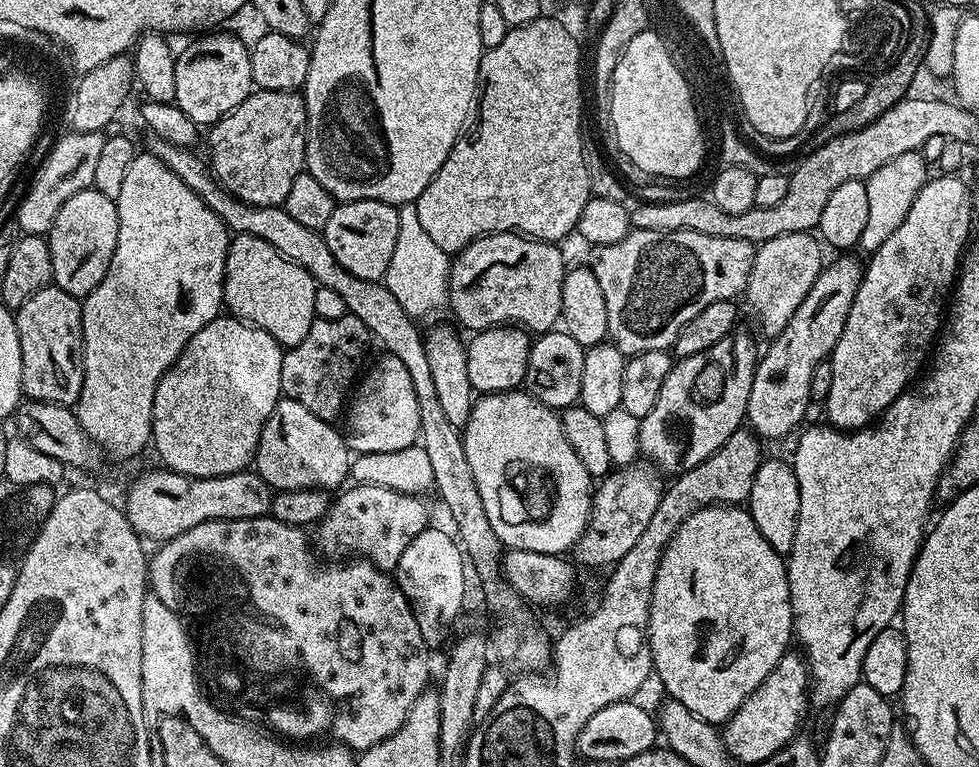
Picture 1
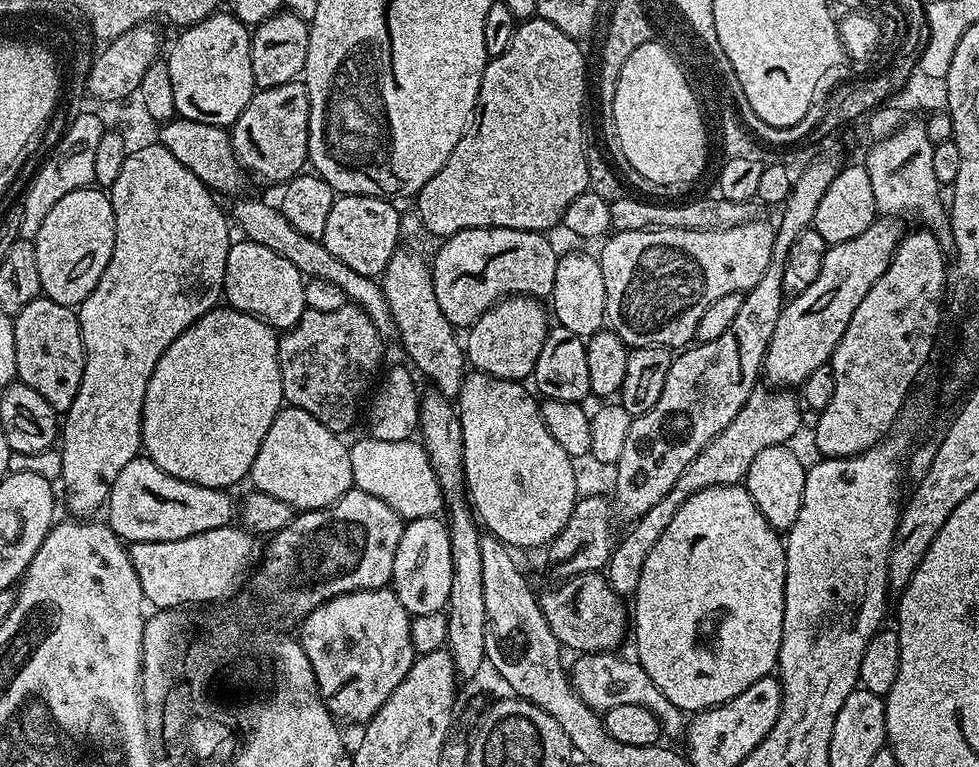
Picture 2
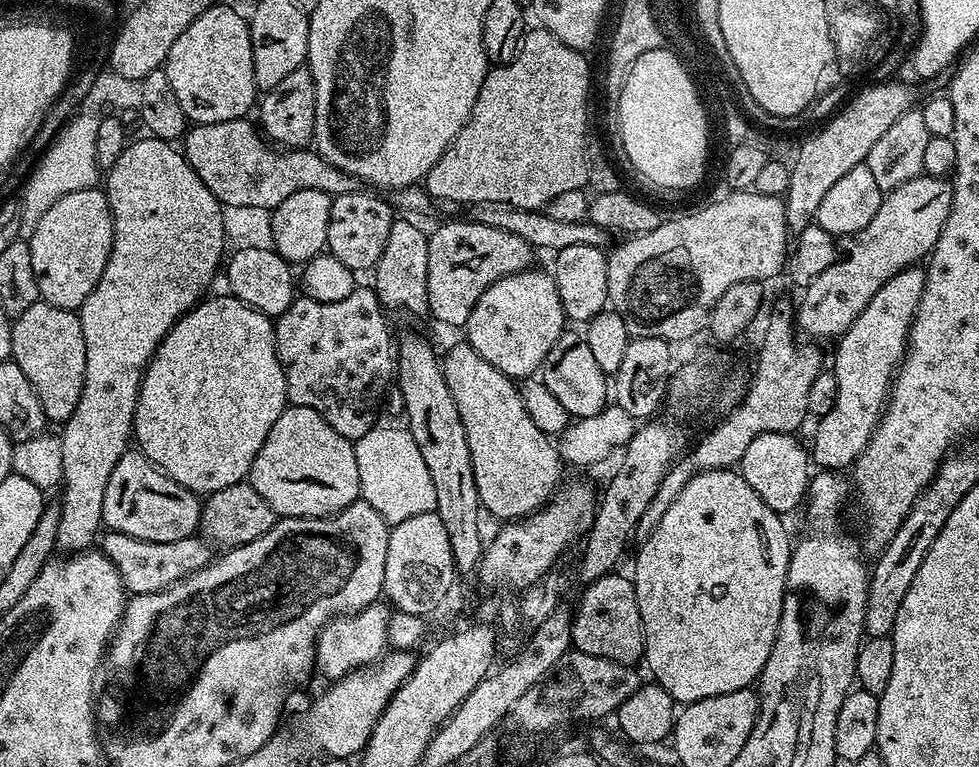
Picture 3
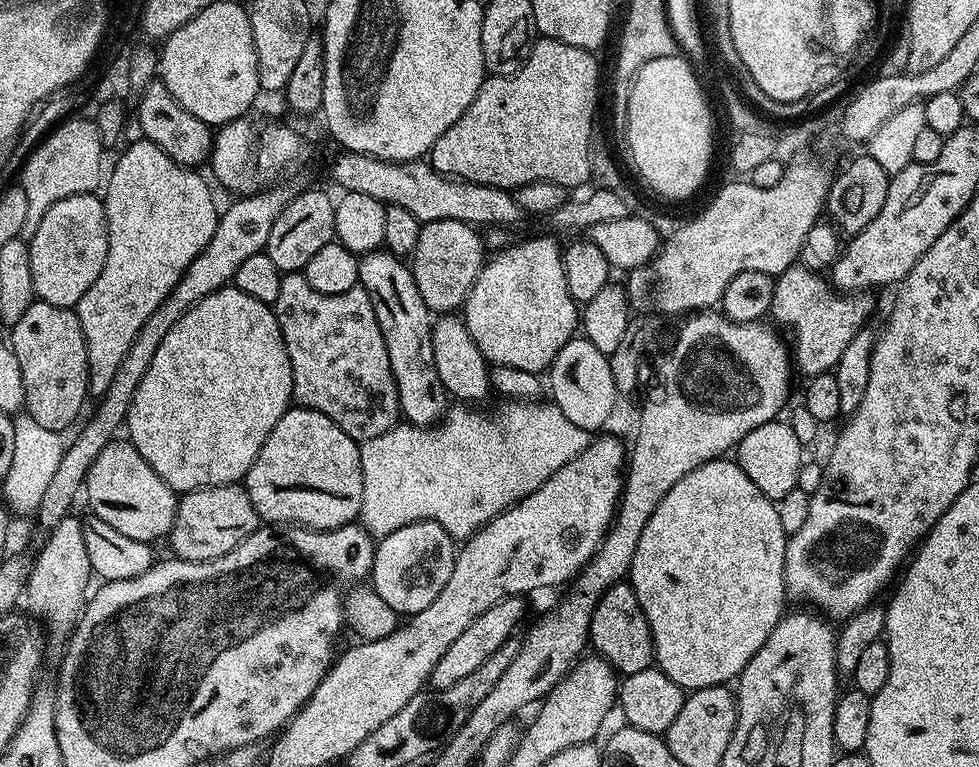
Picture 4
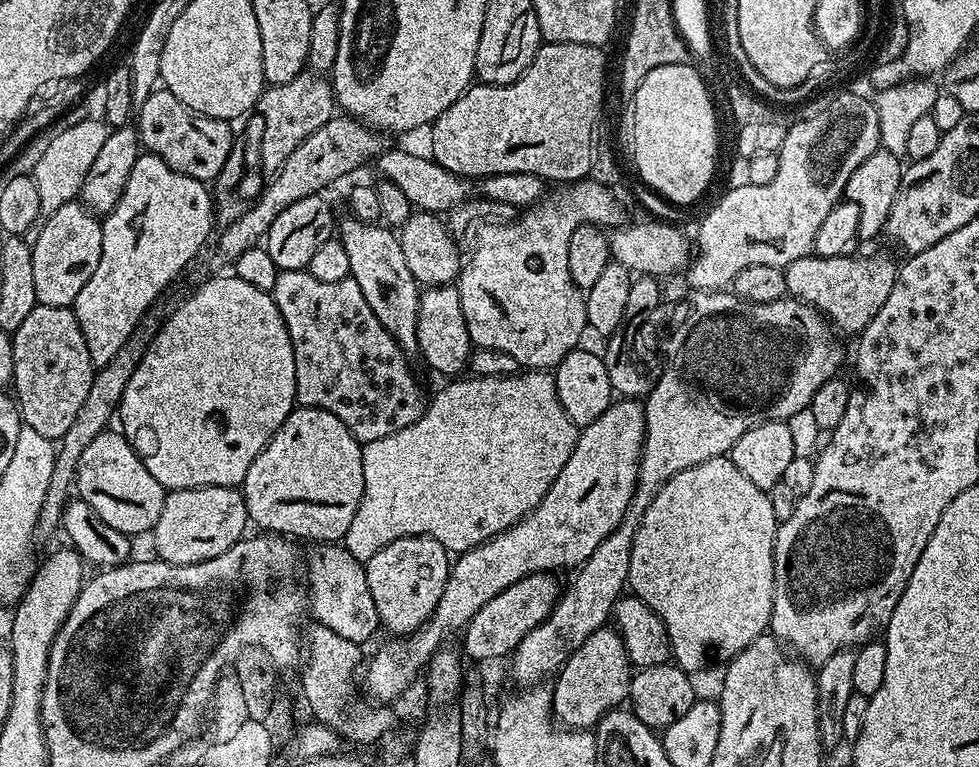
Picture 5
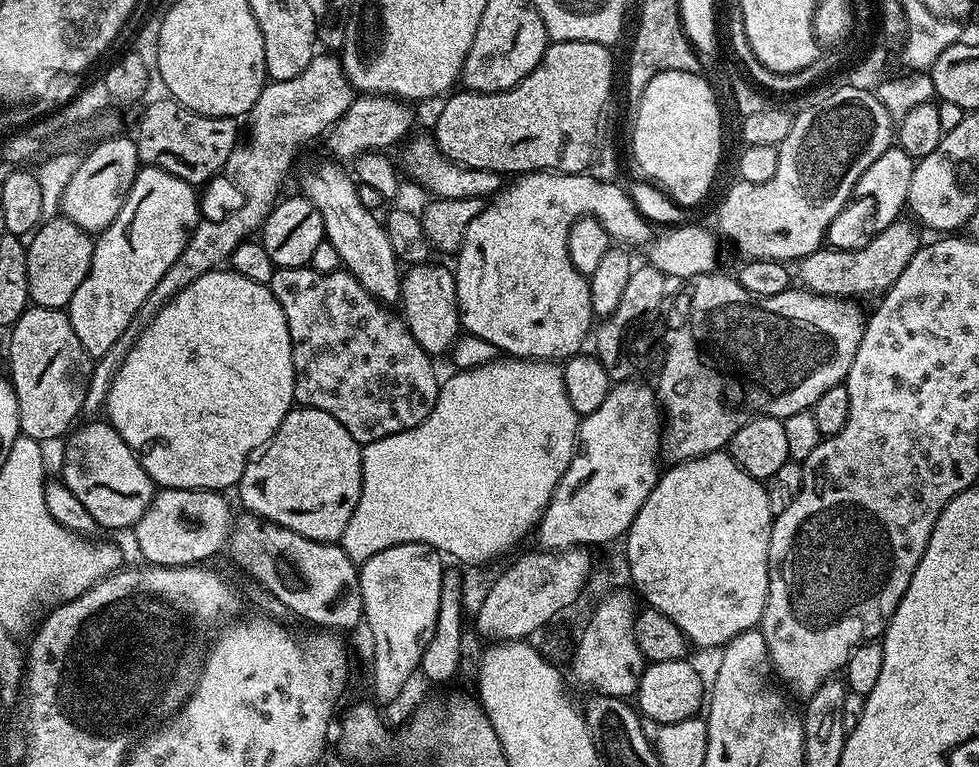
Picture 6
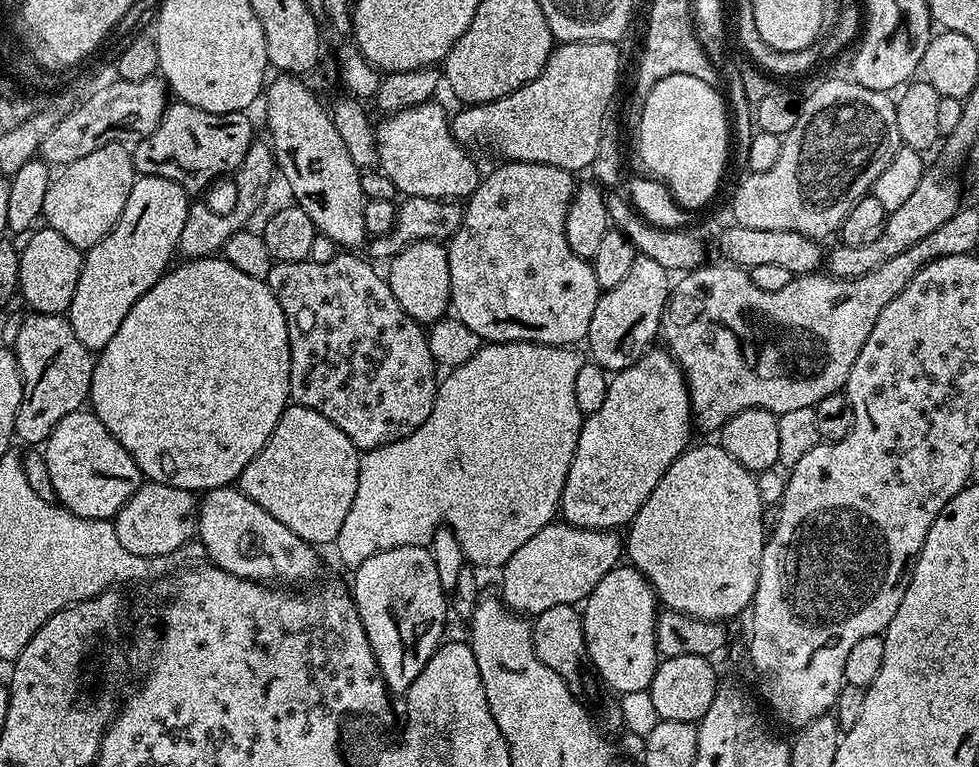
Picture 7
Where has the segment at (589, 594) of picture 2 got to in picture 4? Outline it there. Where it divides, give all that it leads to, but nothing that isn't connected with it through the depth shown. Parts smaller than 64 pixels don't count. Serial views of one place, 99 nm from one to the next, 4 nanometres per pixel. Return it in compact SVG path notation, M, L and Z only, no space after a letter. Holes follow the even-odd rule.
M621 582L606 590L606 594L602 594L590 618L588 638L591 647L607 660L621 677L633 676L653 667L654 653L650 626L646 622L644 611L638 602L638 594L634 594L631 583Z

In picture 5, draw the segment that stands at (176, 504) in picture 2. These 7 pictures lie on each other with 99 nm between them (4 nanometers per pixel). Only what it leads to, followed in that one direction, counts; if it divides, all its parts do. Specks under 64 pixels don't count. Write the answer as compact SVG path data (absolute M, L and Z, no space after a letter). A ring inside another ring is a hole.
M106 430L82 450L82 458L78 458L75 491L79 499L84 500L106 522L106 526L114 526L124 536L137 538L151 533L158 522L158 514L162 514L162 502L166 489L160 485L158 478L146 470L140 461L140 455L133 450L123 431Z

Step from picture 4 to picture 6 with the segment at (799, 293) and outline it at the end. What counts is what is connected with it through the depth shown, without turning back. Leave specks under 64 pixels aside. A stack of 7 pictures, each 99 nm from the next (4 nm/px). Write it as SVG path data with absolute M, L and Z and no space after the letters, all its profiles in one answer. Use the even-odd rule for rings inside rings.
M907 219L895 220L890 226L879 229L872 240L858 250L838 250L822 246L818 251L805 256L798 264L799 283L809 292L841 298L861 298L860 296L868 296L871 292L887 292L898 274L906 270L910 258L914 258L914 254L922 246L921 229L912 228L913 221Z

